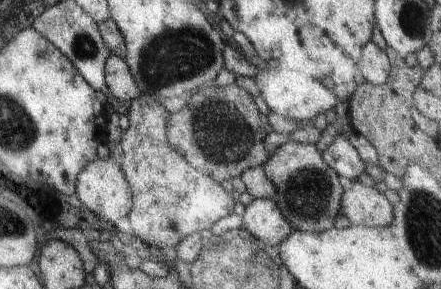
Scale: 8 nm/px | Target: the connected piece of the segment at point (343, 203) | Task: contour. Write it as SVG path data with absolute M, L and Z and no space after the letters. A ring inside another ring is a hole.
M355 180L349 189L342 191L339 211L353 226L382 228L393 219L392 204L383 194Z

